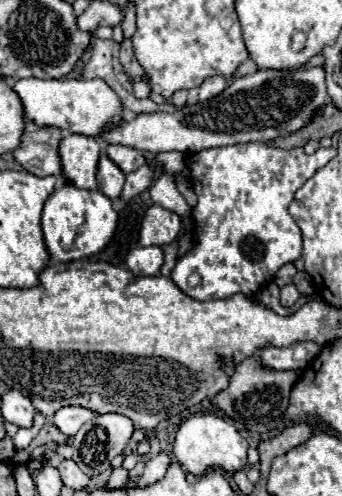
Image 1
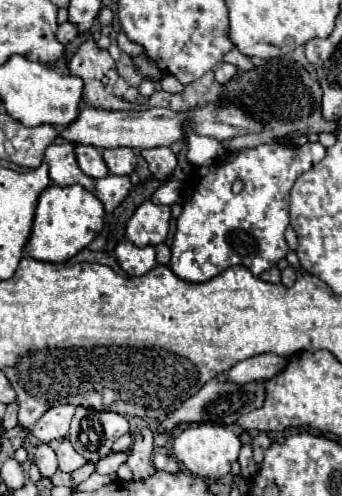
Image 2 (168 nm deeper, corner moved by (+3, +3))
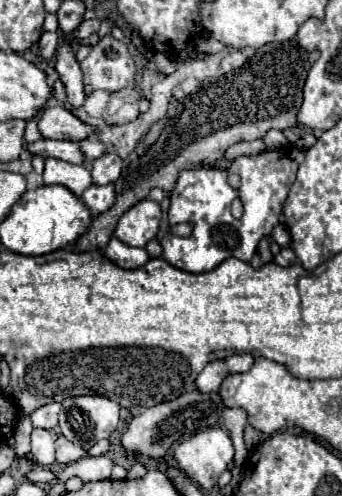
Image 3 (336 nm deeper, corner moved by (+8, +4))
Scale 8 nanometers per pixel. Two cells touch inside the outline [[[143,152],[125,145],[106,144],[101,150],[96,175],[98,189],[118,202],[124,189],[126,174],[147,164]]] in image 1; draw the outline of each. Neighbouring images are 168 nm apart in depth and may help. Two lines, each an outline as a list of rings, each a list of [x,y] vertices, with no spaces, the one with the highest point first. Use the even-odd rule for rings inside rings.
[[[106,144],[104,150],[108,155],[108,158],[116,163],[117,167],[120,167],[120,170],[125,174],[131,173],[138,169],[138,167],[144,166],[144,164],[148,163],[142,155],[143,152],[137,151],[137,149],[132,149],[132,147]]]
[[[104,148],[101,150],[96,179],[99,191],[102,191],[109,199],[118,202],[122,196],[126,174],[108,158]]]

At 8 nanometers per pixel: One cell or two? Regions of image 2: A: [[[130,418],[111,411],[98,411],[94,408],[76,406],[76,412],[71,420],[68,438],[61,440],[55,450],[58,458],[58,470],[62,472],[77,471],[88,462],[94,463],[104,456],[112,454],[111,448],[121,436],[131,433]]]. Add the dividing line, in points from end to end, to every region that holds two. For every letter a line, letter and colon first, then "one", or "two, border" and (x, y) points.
A: two, border (68, 438), (68, 442), (87, 462)

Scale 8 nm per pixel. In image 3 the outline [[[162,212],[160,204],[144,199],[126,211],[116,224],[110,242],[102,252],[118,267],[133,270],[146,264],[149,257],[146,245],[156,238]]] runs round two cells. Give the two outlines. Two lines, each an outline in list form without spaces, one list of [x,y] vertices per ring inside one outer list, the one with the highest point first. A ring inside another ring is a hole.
[[[144,199],[120,217],[113,236],[131,247],[146,248],[149,241],[156,238],[161,217],[160,204]]]
[[[116,236],[110,238],[110,242],[102,252],[118,267],[127,270],[139,269],[151,259],[146,248],[131,247],[131,245],[120,242]]]

